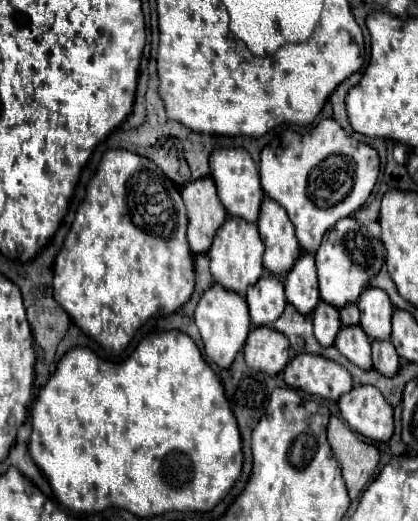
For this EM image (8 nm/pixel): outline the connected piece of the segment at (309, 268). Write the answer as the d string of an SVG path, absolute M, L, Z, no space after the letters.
M301 255L295 267L287 273L285 279L285 293L287 301L299 309L303 315L311 315L319 303L319 289L317 289L317 273L315 273L315 259L311 255Z

